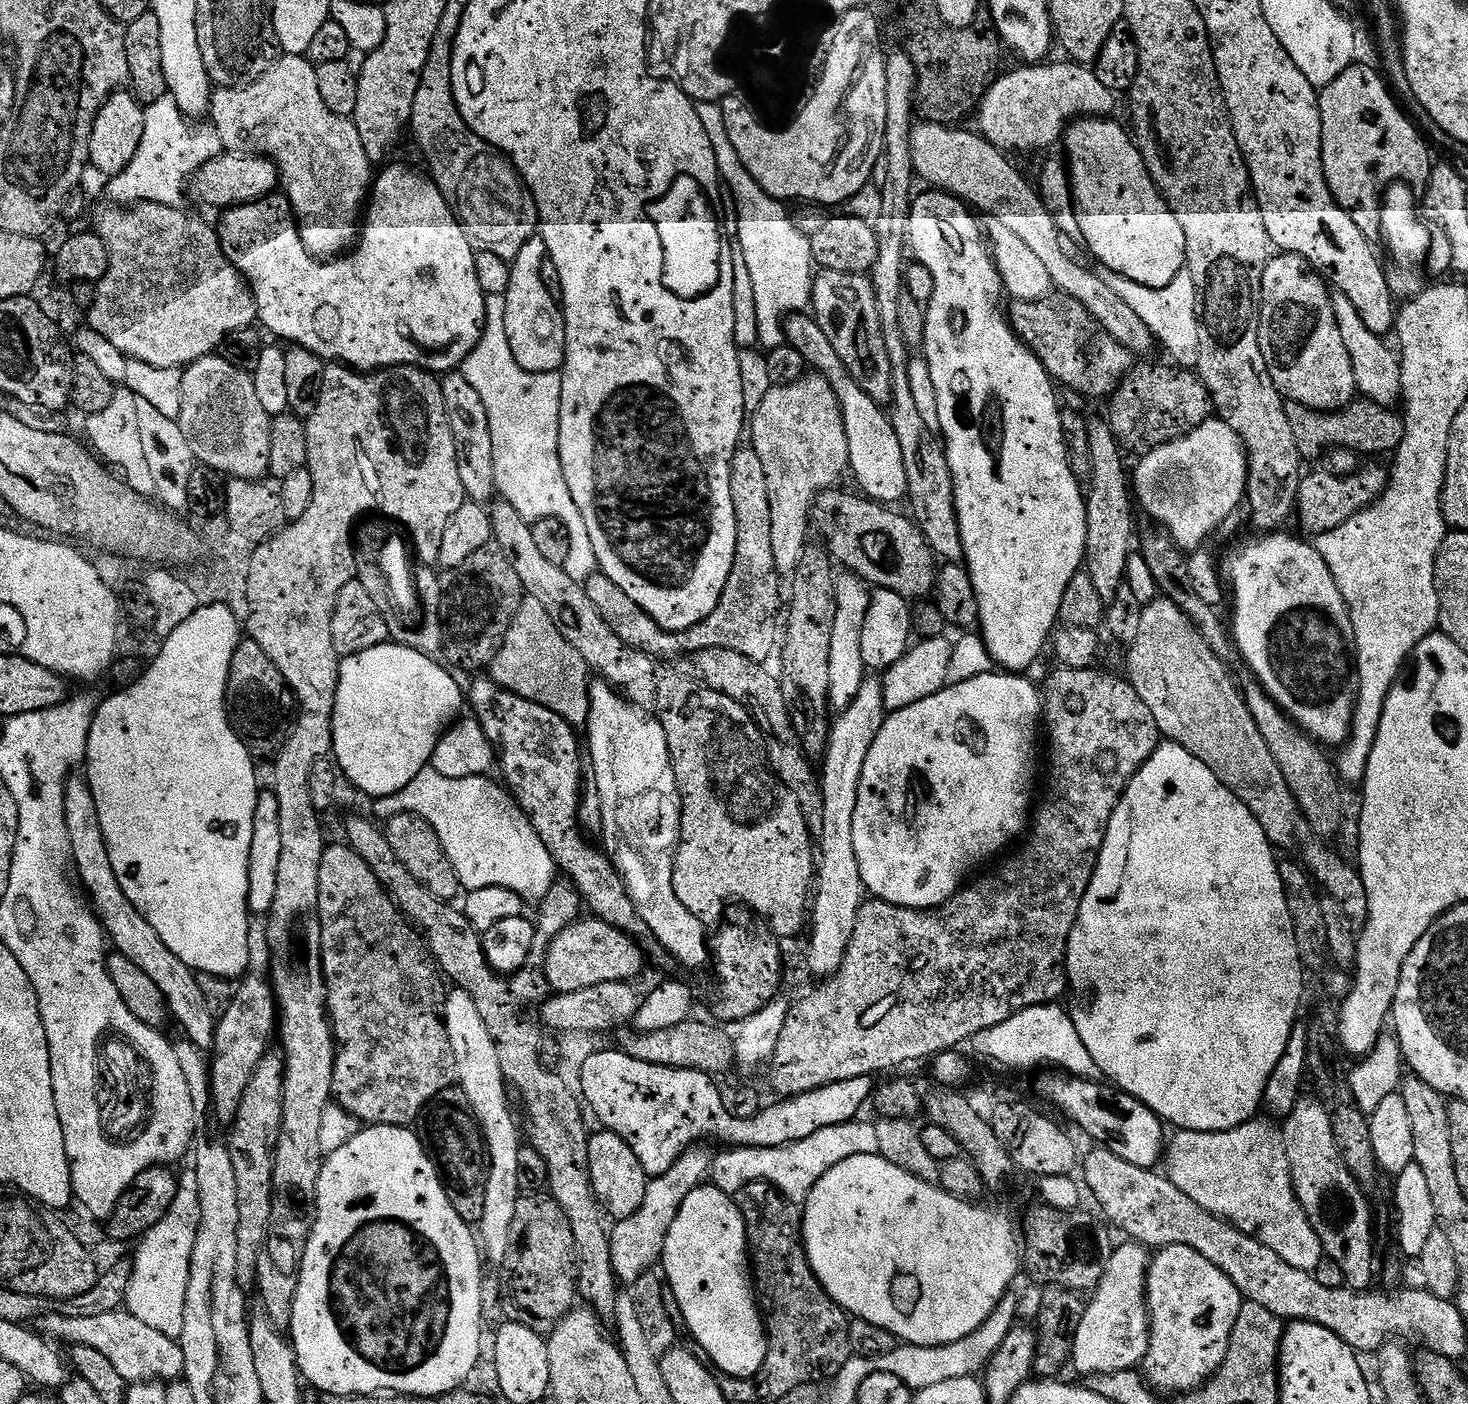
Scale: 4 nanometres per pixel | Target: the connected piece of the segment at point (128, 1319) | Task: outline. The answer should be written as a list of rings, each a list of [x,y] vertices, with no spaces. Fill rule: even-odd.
[[[127,1310],[97,1314],[95,1318],[66,1318],[57,1312],[45,1312],[38,1320],[38,1331],[49,1341],[65,1340],[68,1346],[90,1346],[108,1359],[129,1385],[141,1382],[176,1382],[184,1376],[184,1352],[179,1343],[161,1331],[146,1326]]]

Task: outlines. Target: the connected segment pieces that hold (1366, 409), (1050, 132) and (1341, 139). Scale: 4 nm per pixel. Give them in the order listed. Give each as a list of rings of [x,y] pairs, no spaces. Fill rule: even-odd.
[[[1356,398],[1345,408],[1335,412],[1319,412],[1288,400],[1284,409],[1286,418],[1290,418],[1290,430],[1294,430],[1294,442],[1298,442],[1298,450],[1305,461],[1319,461],[1332,448],[1348,448],[1364,458],[1380,458],[1376,456],[1383,452],[1395,453],[1404,437],[1403,415],[1372,400]]]
[[[1036,62],[997,75],[978,109],[979,135],[1005,154],[1019,148],[1059,145],[1069,124],[1077,118],[1108,118],[1116,108],[1117,93],[1098,82],[1091,67],[1075,62]],[[1005,75],[1005,76],[1004,76]]]
[[[1361,62],[1353,63],[1334,82],[1330,82],[1319,93],[1322,114],[1322,166],[1332,197],[1354,218],[1354,226],[1369,238],[1380,236],[1380,209],[1382,193],[1387,185],[1403,181],[1413,186],[1427,185],[1434,167],[1434,159],[1428,153],[1421,129],[1399,108],[1397,97],[1390,91],[1385,77],[1379,71],[1367,68]]]

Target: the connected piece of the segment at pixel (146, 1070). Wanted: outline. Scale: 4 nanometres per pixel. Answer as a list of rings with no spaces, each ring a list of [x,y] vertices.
[[[110,1022],[110,1026],[104,1028],[104,1048],[94,1048],[94,1072],[98,1072],[100,1078],[100,1082],[94,1082],[94,1086],[98,1086],[94,1099],[102,1112],[100,1134],[104,1132],[102,1138],[106,1144],[130,1149],[134,1140],[148,1132],[154,1122],[156,1102],[150,1098],[154,1096],[154,1066],[150,1054],[144,1053],[128,1034],[122,1036],[120,1032],[120,1026]]]

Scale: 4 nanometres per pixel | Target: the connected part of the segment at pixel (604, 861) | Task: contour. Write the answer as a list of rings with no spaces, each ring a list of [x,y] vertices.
[[[490,678],[474,681],[472,689],[467,689],[466,696],[485,734],[501,753],[504,751],[504,757],[503,754],[499,757],[498,764],[500,768],[504,767],[511,795],[534,830],[538,830],[538,838],[546,842],[546,850],[550,850],[556,859],[557,869],[580,891],[587,911],[589,908],[595,919],[643,942],[647,959],[651,963],[653,960],[660,968],[666,967],[670,963],[669,952],[657,940],[649,938],[648,927],[637,914],[636,905],[628,896],[627,886],[613,857],[591,848],[588,845],[589,837],[580,826],[580,794],[586,768],[580,765],[582,744],[576,741],[577,729],[558,718],[558,714],[546,710],[546,706],[538,706],[526,698],[515,696],[499,688]]]

